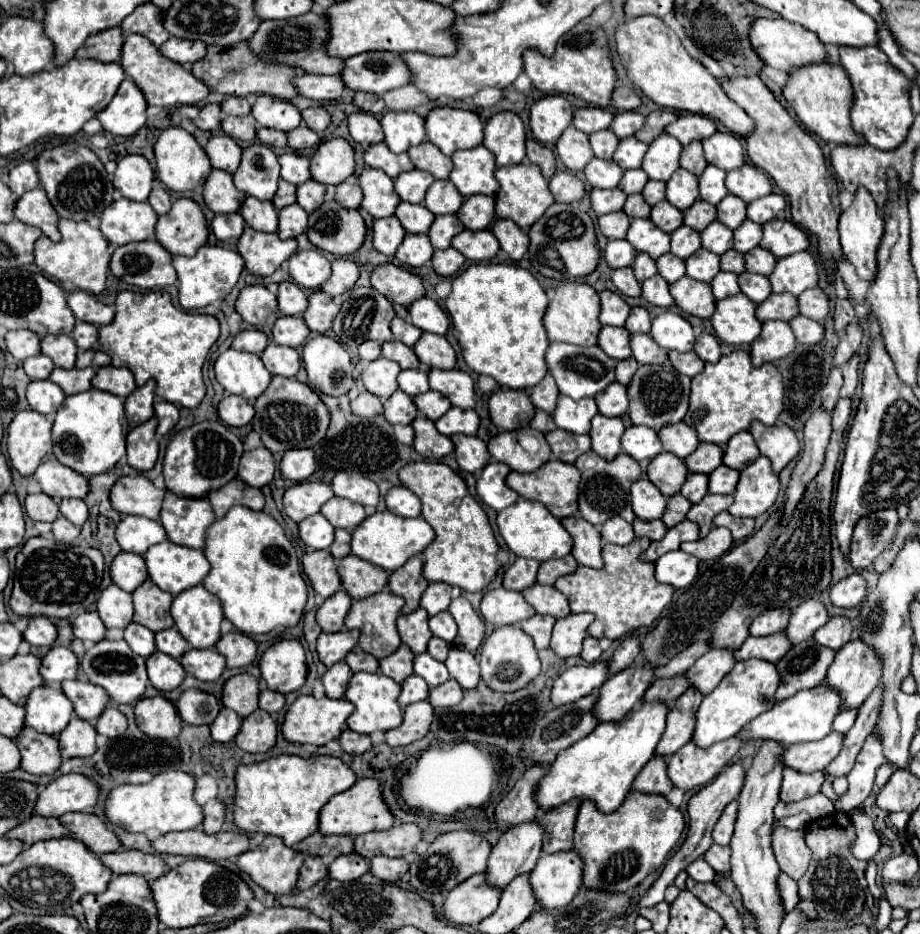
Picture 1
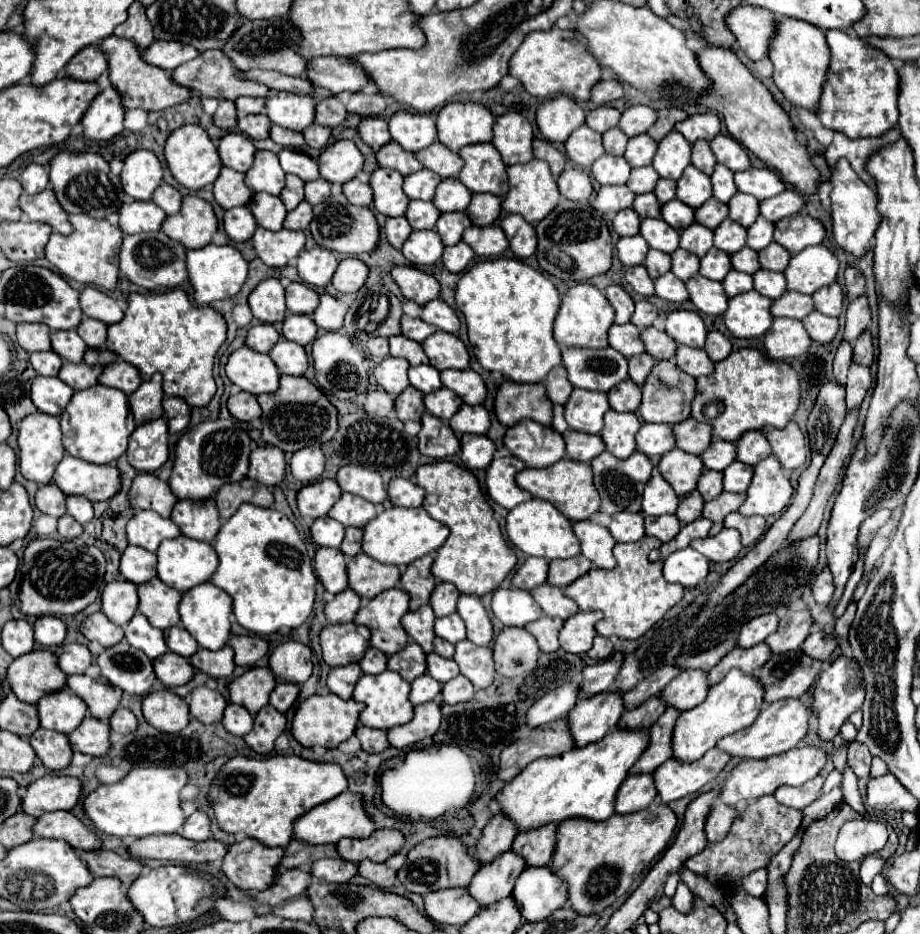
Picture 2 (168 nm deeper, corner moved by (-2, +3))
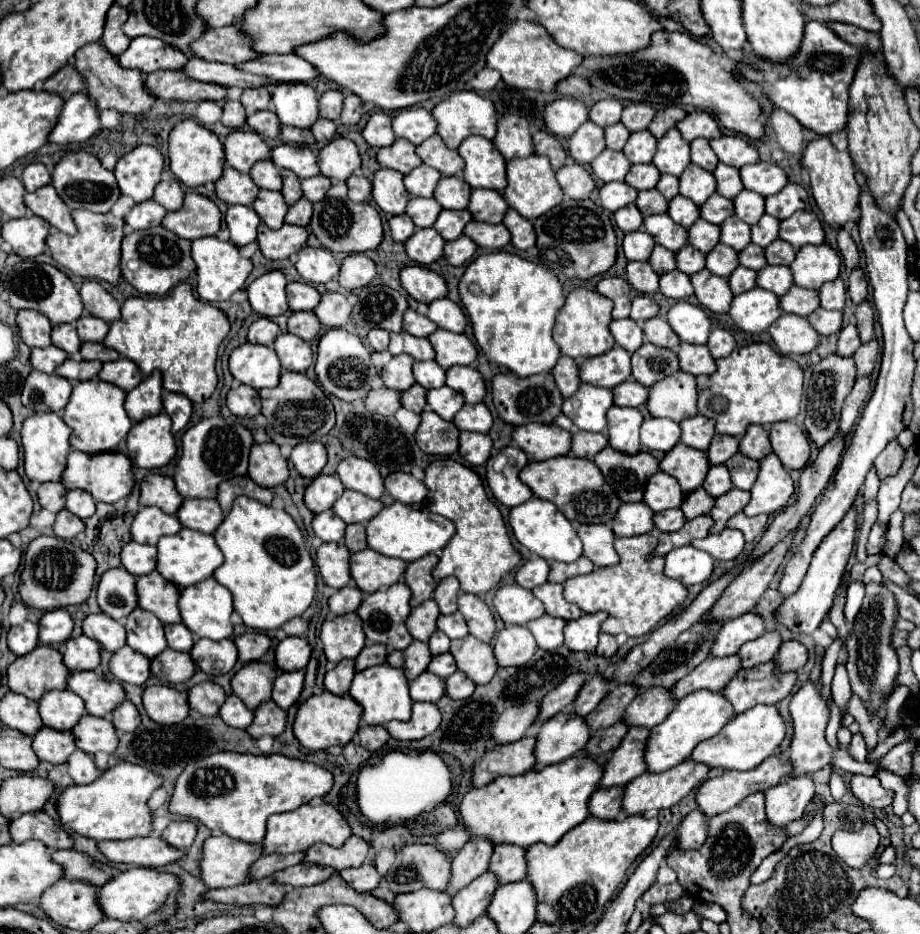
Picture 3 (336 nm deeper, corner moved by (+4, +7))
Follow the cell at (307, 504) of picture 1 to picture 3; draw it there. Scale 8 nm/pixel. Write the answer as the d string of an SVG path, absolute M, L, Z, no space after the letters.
M320 474L316 476L304 492L304 504L310 512L320 514L324 510L330 510L336 502L336 498L344 492L344 486L338 476L326 476Z

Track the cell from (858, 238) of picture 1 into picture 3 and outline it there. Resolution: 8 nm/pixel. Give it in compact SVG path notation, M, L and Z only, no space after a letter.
M822 136L808 144L800 162L810 168L810 190L816 200L816 206L822 212L824 222L834 228L844 228L848 222L856 224L860 220L860 186L856 182L850 154L836 150L832 142Z

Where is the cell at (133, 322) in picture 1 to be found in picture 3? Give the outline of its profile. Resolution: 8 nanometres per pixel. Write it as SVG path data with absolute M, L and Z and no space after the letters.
M182 282L166 296L130 296L122 304L120 320L110 324L110 332L102 344L136 362L144 376L150 376L152 370L160 370L164 390L184 394L192 402L204 402L216 388L216 354L228 330L230 324L226 314L194 298L190 284Z

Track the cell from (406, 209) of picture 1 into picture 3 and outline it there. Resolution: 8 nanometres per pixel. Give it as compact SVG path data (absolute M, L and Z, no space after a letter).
M412 198L408 202L406 214L412 218L412 222L418 228L428 228L436 222L442 206L434 198Z

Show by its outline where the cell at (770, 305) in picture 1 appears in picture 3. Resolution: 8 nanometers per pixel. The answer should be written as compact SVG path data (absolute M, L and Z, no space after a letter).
M792 286L782 298L780 298L780 308L790 314L798 316L808 316L818 308L818 292L816 290L806 290L800 286Z

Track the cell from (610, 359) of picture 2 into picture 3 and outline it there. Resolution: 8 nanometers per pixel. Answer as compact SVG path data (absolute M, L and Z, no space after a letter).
M614 346L608 354L600 354L580 362L580 380L592 386L614 388L630 376L630 354Z

